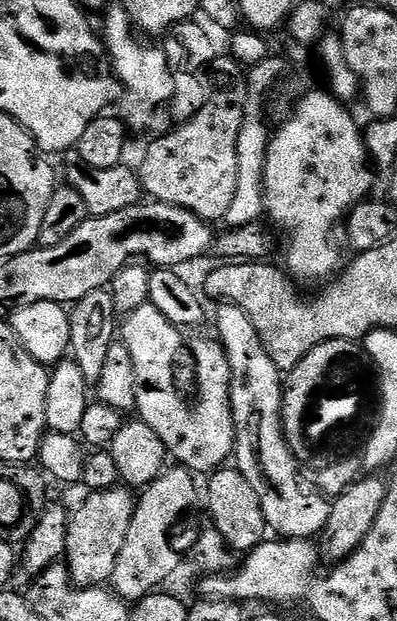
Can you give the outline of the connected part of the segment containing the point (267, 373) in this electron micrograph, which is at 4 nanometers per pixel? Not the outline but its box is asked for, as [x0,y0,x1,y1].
[218,303,330,540]

